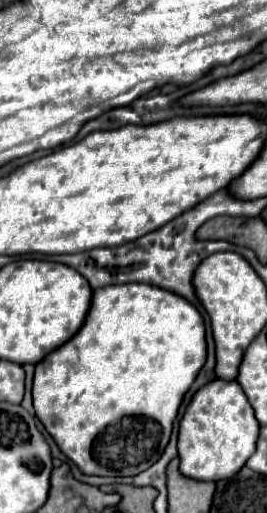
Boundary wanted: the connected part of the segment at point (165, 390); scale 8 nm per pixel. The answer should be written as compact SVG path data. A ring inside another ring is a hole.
M148 283L100 287L92 295L80 331L64 343L64 347L58 347L36 365L32 385L34 411L60 451L72 459L82 473L112 477L138 475L152 467L164 453L182 397L204 361L204 321L192 303Z

